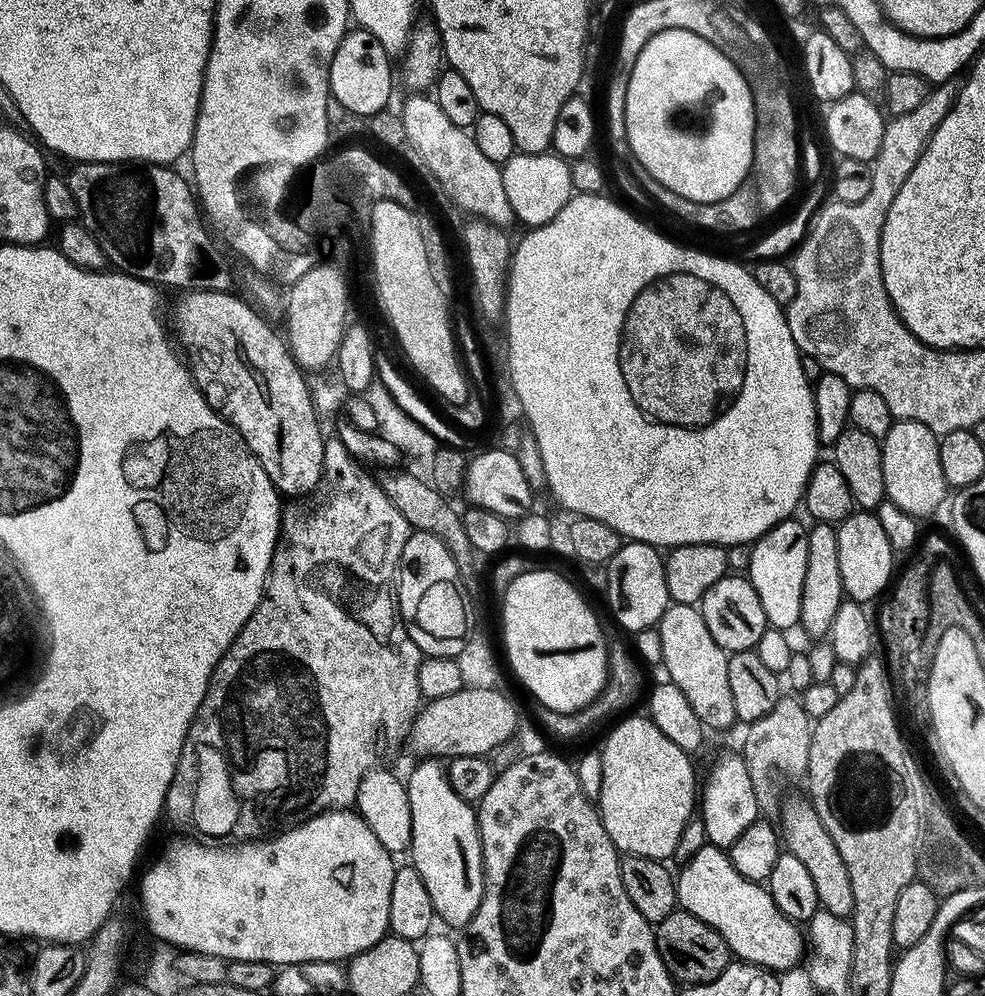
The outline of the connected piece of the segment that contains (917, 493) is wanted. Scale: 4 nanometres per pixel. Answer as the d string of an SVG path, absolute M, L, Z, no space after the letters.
M893 419L890 430L880 441L882 478L886 478L885 497L894 506L917 518L928 516L949 495L950 489L942 474L940 437L922 426L922 422Z

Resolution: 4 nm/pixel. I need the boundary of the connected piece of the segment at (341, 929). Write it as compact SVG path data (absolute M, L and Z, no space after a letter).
M334 808L312 816L295 827L285 828L279 834L272 834L267 838L248 838L244 840L245 844L232 844L229 848L215 848L215 843L196 840L170 841L165 846L164 853L145 870L144 877L140 880L140 904L144 907L144 920L148 923L149 930L157 941L164 941L176 950L210 954L225 962L241 960L273 966L307 964L309 960L344 962L374 946L374 942L381 940L389 931L390 886L394 886L394 874L398 864L397 861L392 861L395 860L393 853L383 848L382 843L374 836L374 831L356 810Z

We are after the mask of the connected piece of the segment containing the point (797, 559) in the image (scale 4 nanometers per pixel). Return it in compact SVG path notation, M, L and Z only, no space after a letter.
M796 518L775 524L765 536L752 544L752 557L746 575L752 581L754 590L758 590L758 598L762 598L762 610L766 610L766 618L773 628L792 630L800 623L807 545L808 528L800 525Z

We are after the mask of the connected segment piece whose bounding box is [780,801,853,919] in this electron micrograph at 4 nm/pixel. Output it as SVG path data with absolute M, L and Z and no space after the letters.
M807 801L792 802L781 809L782 822L780 833L787 853L794 855L804 865L810 874L819 905L828 912L845 919L853 910L853 891L850 887L850 878L846 873L842 856L834 846L833 839L817 816L815 808Z

